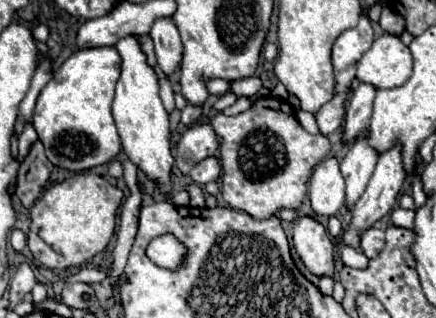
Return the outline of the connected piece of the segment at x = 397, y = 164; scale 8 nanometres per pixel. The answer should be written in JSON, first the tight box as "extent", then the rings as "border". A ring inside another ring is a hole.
{"extent":[341,150,405,252],"border":[[[387,150],[387,154],[381,154],[379,160],[377,160],[377,166],[375,166],[375,172],[367,184],[367,190],[363,192],[363,196],[359,198],[359,202],[355,204],[353,208],[353,218],[347,226],[347,230],[343,232],[341,240],[345,246],[351,246],[355,248],[357,252],[363,252],[361,250],[361,236],[367,228],[373,226],[373,222],[381,220],[385,214],[389,214],[397,202],[397,194],[403,186],[403,180],[405,180],[405,174],[403,174],[403,164],[401,164],[401,154],[399,150]]]}

